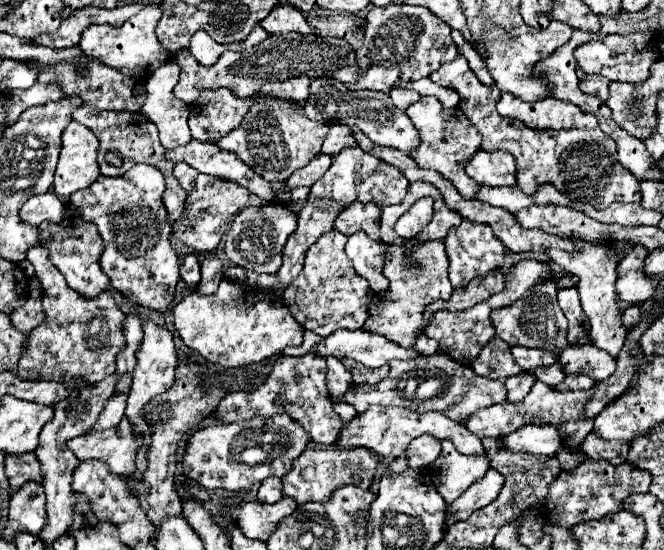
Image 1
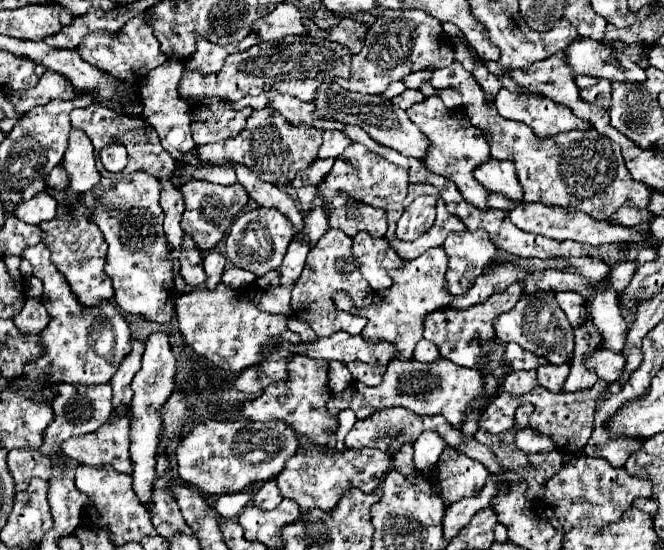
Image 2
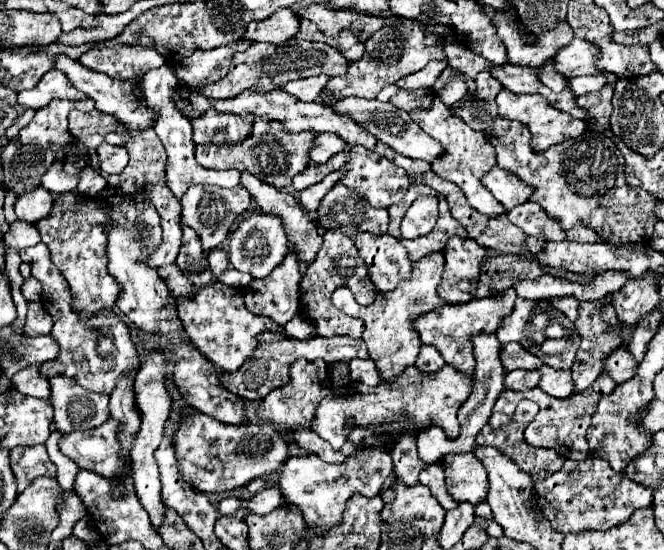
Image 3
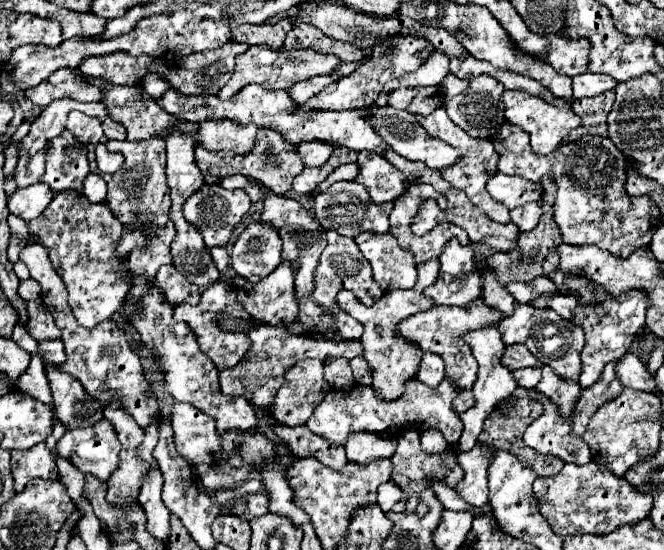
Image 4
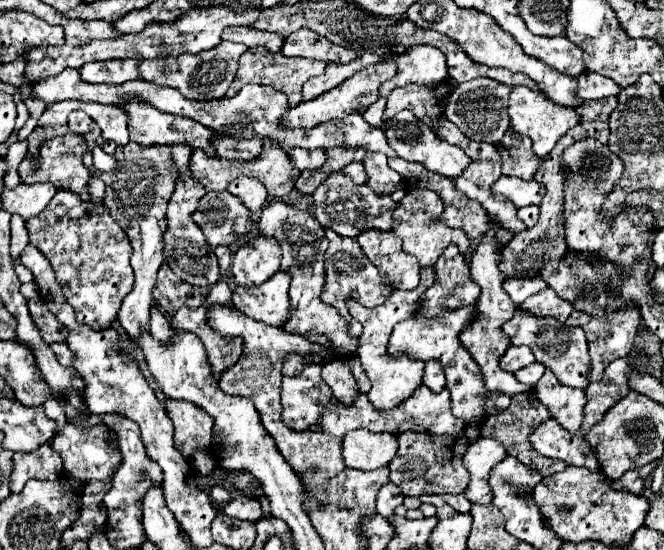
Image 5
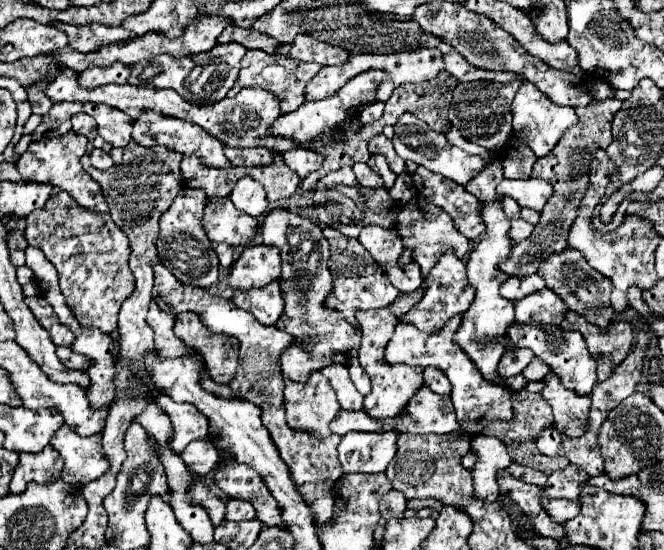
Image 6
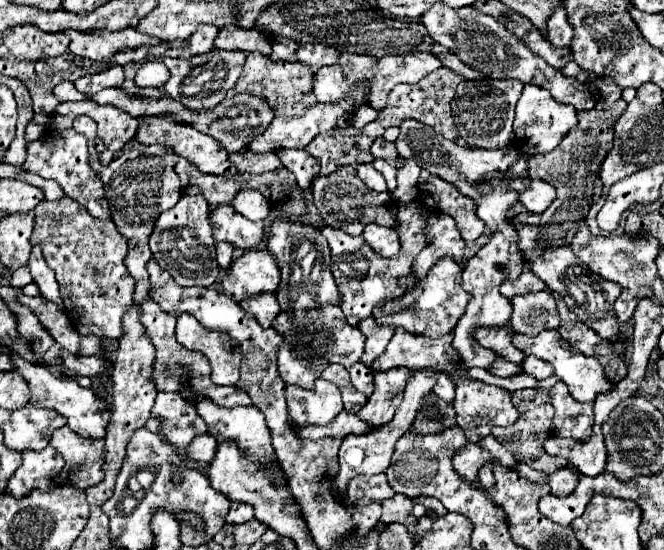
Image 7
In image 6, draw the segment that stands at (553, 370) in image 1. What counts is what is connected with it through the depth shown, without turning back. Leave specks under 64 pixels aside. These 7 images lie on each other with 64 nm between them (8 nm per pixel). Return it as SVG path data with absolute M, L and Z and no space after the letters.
M548 372L542 384L540 396L554 412L554 426L568 436L582 436L588 422L590 396L582 396L564 388L554 372Z

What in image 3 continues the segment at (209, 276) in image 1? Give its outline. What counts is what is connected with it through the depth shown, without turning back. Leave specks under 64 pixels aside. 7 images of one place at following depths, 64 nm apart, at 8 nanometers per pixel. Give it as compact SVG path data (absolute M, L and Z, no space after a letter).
M210 250L208 254L208 266L212 270L212 276L218 278L228 268L228 258L224 250Z

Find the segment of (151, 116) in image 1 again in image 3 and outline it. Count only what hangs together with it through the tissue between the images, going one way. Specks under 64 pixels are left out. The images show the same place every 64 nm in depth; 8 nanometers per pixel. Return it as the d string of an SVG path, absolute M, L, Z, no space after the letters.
M164 64L162 68L150 70L142 78L142 92L148 102L148 108L154 112L154 130L158 138L162 140L166 154L168 154L168 172L166 172L166 182L168 188L182 198L182 194L192 186L192 184L217 184L220 187L232 188L240 182L241 173L238 170L210 170L202 168L196 158L194 158L194 148L196 144L192 142L192 124L190 120L182 114L182 110L174 102L174 94L178 90L178 78L172 66Z

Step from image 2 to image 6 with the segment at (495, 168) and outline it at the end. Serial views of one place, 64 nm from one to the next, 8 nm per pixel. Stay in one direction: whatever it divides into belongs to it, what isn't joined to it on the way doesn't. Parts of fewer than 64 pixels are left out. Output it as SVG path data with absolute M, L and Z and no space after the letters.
M504 178L496 186L496 192L512 196L522 208L532 208L540 212L548 202L548 196L552 196L552 186L548 186L548 182L544 180L534 180L534 178L528 178L528 180Z

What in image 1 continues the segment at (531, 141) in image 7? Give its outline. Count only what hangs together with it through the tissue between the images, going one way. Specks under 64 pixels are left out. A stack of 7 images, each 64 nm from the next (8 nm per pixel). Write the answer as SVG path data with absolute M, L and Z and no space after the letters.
M502 94L498 112L502 116L512 116L528 124L530 128L576 128L590 130L598 128L598 120L592 114L582 112L578 106L570 102L562 102L556 98L540 100L540 102L522 102L512 94Z

